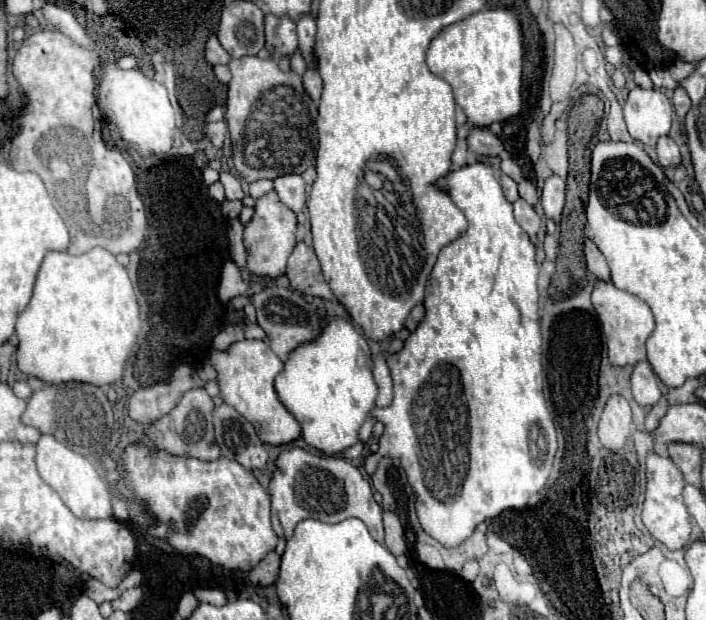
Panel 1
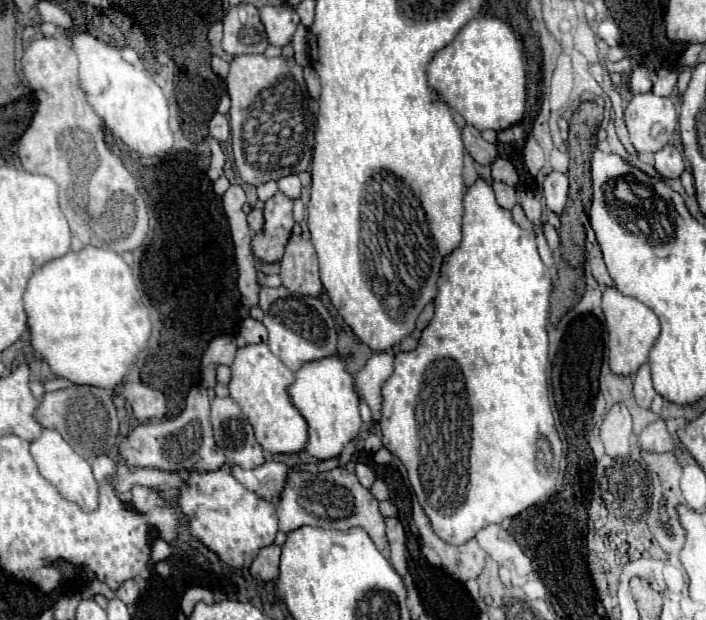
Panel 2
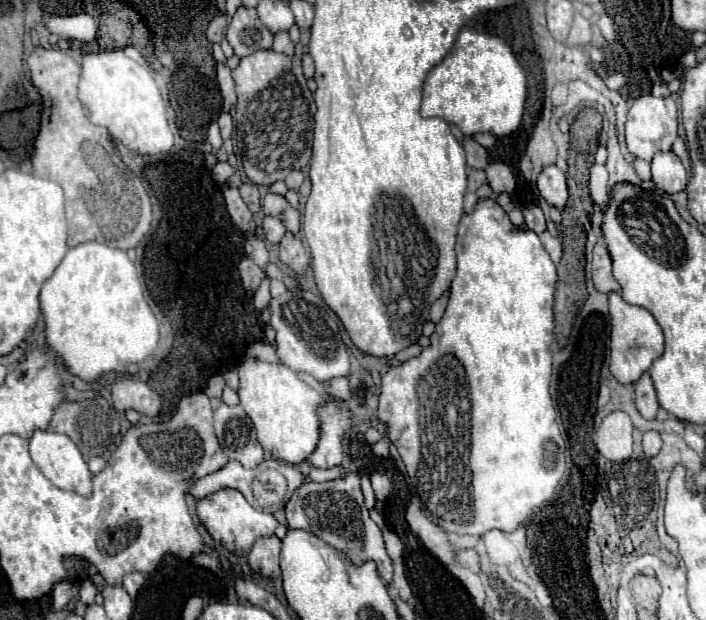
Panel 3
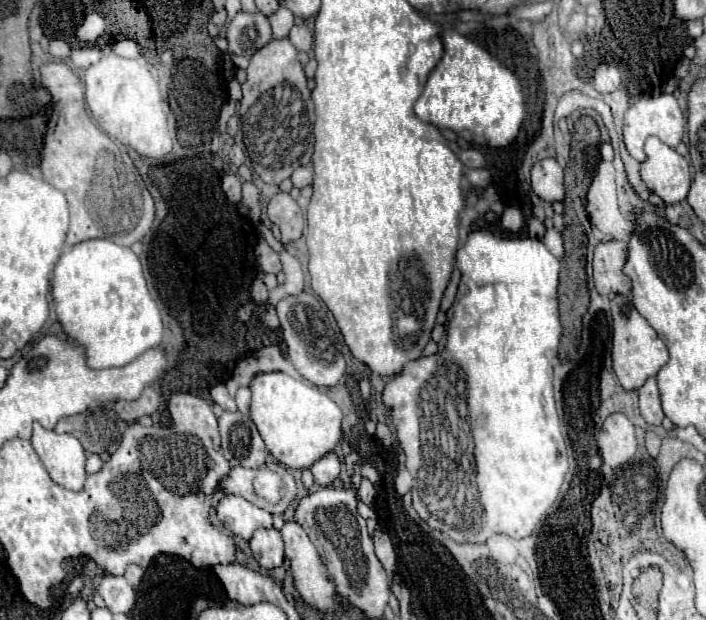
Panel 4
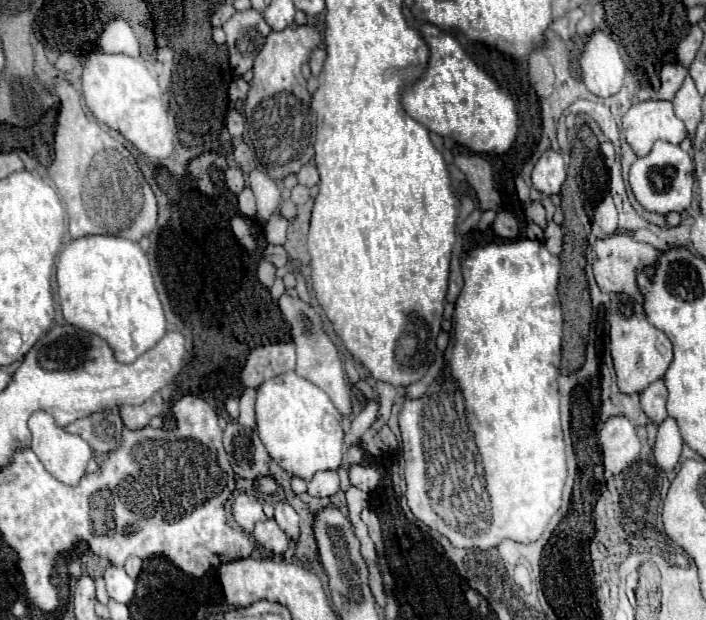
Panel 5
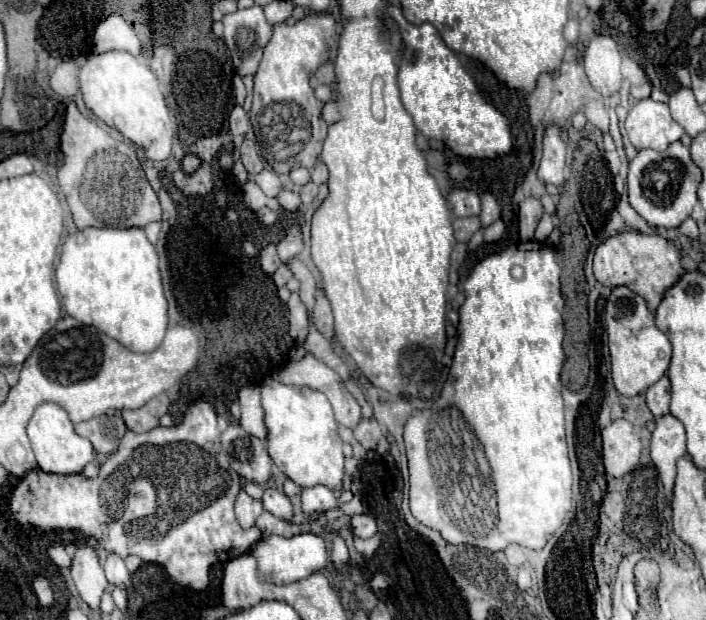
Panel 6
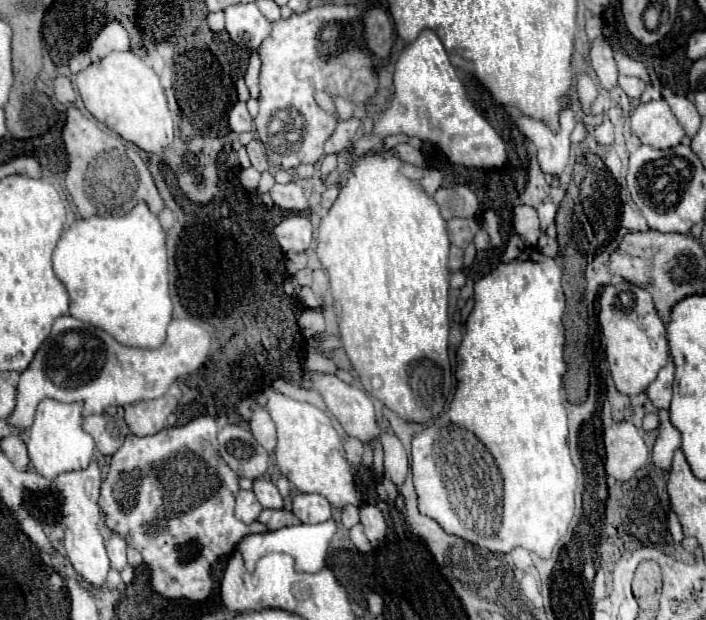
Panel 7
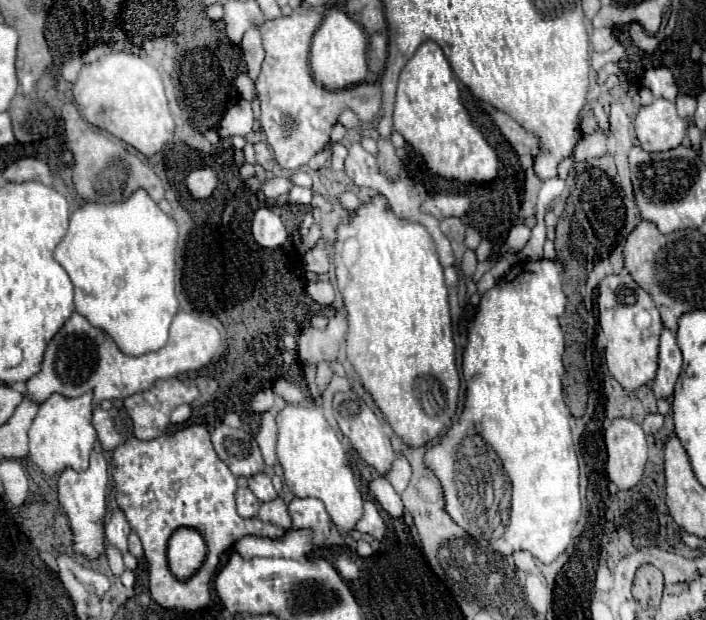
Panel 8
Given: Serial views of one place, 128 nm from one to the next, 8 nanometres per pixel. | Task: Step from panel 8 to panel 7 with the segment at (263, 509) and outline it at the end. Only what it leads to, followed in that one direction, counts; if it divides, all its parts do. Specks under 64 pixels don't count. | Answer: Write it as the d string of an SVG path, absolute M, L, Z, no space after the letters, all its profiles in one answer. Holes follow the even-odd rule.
M262 510L258 516L258 522L262 522L268 530L278 530L284 526L300 524L300 520L288 510Z

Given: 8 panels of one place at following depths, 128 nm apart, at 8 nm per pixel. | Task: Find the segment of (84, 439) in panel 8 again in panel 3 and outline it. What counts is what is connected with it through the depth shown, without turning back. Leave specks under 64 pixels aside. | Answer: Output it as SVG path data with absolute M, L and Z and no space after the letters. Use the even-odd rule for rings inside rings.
M36 430L34 436L30 438L30 456L34 464L44 472L44 476L58 488L76 492L80 496L90 496L92 494L92 474L88 470L88 464L84 462L78 446L66 436L66 434L56 434L48 430Z

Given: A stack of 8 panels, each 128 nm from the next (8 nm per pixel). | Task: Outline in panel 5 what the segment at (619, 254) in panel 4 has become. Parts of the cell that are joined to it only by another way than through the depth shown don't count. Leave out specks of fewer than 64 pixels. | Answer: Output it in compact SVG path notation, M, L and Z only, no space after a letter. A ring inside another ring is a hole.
M616 234L616 236L604 238L604 240L596 240L592 252L594 252L592 268L594 268L594 276L596 276L600 290L602 292L624 292L624 294L636 296L636 298L640 296L640 290L636 286L636 268L638 266L652 266L660 254L654 246L636 242L628 234Z

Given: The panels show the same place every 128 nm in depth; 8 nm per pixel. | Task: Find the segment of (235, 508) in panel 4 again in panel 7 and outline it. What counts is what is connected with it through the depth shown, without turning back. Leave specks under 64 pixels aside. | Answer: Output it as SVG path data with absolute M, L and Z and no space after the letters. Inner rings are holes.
M240 490L236 496L236 518L246 522L246 524L252 524L252 522L256 522L260 512L262 512L262 506L256 500L254 492Z

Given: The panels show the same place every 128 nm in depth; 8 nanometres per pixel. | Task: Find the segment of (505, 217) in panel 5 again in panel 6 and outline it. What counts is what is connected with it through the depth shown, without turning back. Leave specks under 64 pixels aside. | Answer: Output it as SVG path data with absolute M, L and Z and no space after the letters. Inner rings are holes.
M496 220L496 222L492 222L490 226L484 228L484 240L486 242L496 242L504 236L504 232L506 232L506 224L502 220Z

